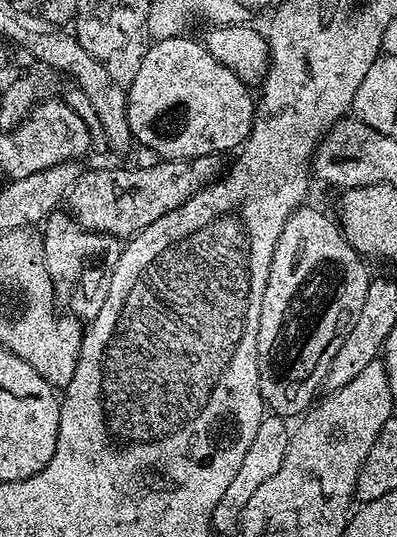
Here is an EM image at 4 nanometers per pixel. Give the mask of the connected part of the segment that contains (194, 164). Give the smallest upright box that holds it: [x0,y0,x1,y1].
[66,155,222,238]

